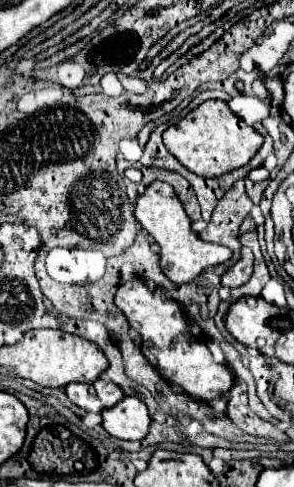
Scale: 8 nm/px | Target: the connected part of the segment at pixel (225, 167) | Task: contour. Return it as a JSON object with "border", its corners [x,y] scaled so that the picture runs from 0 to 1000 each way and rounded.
{"border":[[[711,203],[656,224],[609,253],[575,257],[554,269],[554,294],[588,322],[616,331],[650,355],[677,363],[752,363],[752,355],[779,355],[847,335],[847,326],[895,298],[895,281],[840,253],[820,253],[779,216],[745,203]]]}

